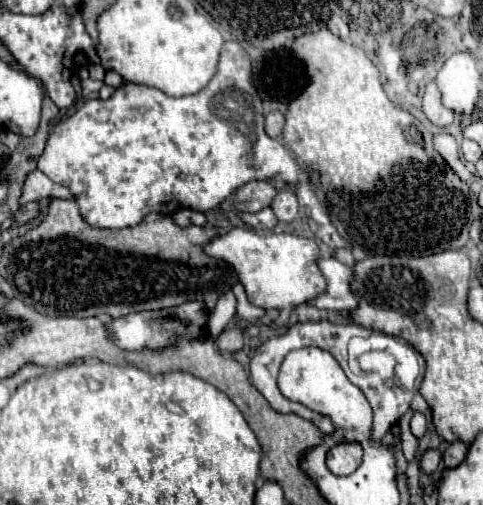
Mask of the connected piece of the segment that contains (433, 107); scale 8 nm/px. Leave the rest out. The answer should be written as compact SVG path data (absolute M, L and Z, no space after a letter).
M429 82L427 84L425 96L423 96L423 112L437 126L449 126L455 120L453 110L449 110L449 108L443 106L441 92L439 92L439 88L437 88L435 82Z

